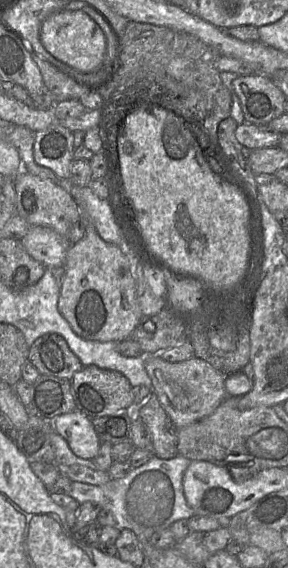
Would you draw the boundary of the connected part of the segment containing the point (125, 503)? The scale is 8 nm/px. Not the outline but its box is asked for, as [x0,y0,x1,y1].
[69,455,195,541]

